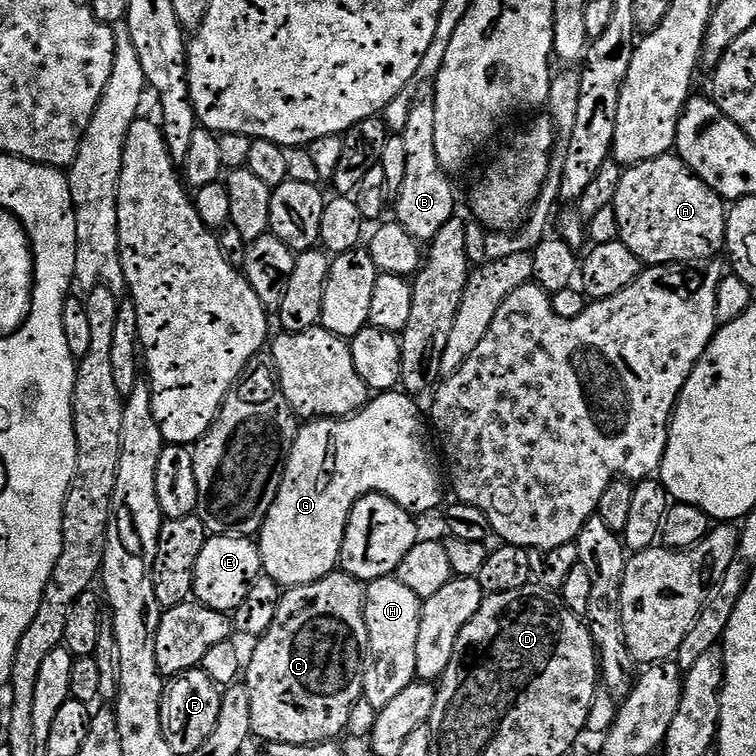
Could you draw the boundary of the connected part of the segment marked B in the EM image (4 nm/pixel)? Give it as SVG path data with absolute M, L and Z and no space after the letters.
M431 99L413 103L408 110L402 137L406 144L406 176L395 197L395 219L417 242L430 242L446 222L456 215L456 196L452 193L449 173L438 162L438 150L434 150L434 110Z

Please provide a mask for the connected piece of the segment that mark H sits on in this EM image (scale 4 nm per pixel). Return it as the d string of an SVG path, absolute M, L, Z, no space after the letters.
M395 575L383 576L367 585L364 597L364 617L368 631L368 643L373 657L384 663L376 677L366 684L366 700L379 710L394 702L402 690L416 680L416 651L420 645L420 620L424 609L422 599L410 588L403 585Z

